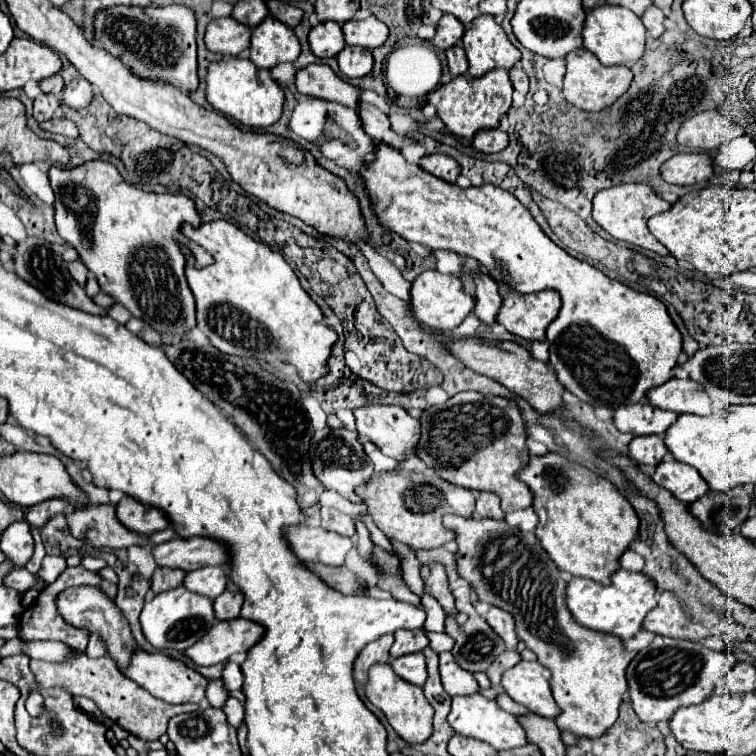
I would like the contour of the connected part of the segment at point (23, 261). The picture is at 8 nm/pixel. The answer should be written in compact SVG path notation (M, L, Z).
M28 237L20 243L16 243L14 247L14 273L24 279L26 283L30 283L32 287L36 287L38 291L42 291L46 297L64 303L68 307L80 309L84 313L92 313L92 315L106 315L106 309L98 307L82 287L78 287L78 283L74 283L74 279L70 279L70 273L66 269L66 261L62 259L60 247L56 247L54 243L46 241L46 239L38 239L38 237Z

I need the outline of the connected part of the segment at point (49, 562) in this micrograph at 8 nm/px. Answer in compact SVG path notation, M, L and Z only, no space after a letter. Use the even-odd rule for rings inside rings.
M46 555L42 561L38 575L42 577L42 581L52 583L64 569L66 569L65 557L62 557L62 555Z

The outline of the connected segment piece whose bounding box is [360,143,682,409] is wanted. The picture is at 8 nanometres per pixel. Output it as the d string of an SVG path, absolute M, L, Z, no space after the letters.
M376 143L374 159L362 167L360 177L368 191L372 211L384 229L406 241L424 243L434 251L448 249L460 255L470 255L478 259L478 263L484 265L496 281L504 281L518 293L556 289L562 295L564 309L560 311L560 321L554 321L546 333L550 343L550 365L556 371L558 381L582 403L618 409L622 405L642 401L650 387L658 387L672 377L672 369L682 353L682 335L670 321L664 303L648 293L638 293L614 279L608 279L590 263L570 257L542 233L530 211L514 195L494 185L460 189L458 185L422 171L418 165L410 165L398 149L392 149L386 143Z

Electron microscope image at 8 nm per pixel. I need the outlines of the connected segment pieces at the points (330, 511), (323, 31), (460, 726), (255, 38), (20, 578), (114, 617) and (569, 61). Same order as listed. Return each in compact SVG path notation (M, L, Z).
M322 507L322 527L334 533L340 533L344 537L354 537L354 519L334 507Z
M324 21L324 23L318 23L316 27L312 27L312 31L308 35L308 43L310 43L312 53L320 59L336 57L346 47L342 27L336 21Z
M480 693L470 695L470 697L452 697L452 711L448 715L448 723L450 723L450 727L456 733L466 735L466 737L474 737L474 739L480 739L480 741L486 741L496 751L514 749L514 747L522 747L522 745L528 743L526 731L522 729L518 719L514 715L502 711L496 701L486 699Z
M268 15L254 31L250 45L250 61L260 69L272 69L286 61L296 61L300 43L290 27Z
M22 567L22 571L14 571L14 569L8 571L8 575L6 575L6 579L4 579L4 585L22 593L22 591L28 591L36 581L38 581L38 577L34 577L32 573L28 573L28 571Z
M70 587L70 589L62 591L62 595L58 595L56 603L58 603L60 615L70 625L74 625L74 627L86 627L90 633L98 631L102 635L102 639L106 639L108 655L118 663L120 669L130 661L130 655L136 649L136 643L132 639L130 627L128 627L126 619L120 615L120 611L116 609L116 605L112 601L104 599L102 591L94 591L94 587Z
M576 49L566 55L566 75L564 75L562 93L568 103L572 103L574 107L578 107L582 111L602 111L628 91L632 77L634 77L634 73L628 67L624 67L624 65L606 67L590 51Z

